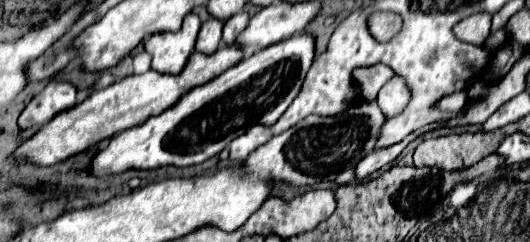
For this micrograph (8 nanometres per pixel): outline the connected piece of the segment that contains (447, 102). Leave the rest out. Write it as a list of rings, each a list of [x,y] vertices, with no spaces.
[[[458,91],[442,98],[436,106],[443,112],[458,113],[467,103],[467,92]]]

